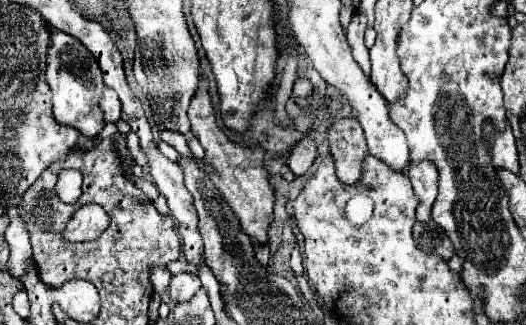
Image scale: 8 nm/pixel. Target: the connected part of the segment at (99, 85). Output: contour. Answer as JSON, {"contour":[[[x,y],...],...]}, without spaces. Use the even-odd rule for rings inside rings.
{"contour":[[[49,22],[45,24],[49,32],[49,46],[47,46],[47,70],[45,78],[53,94],[53,114],[55,120],[61,124],[77,128],[81,134],[93,138],[101,132],[105,126],[103,112],[99,108],[99,96],[103,96],[103,76],[99,72],[99,64],[95,64],[95,58],[87,48],[73,38],[71,34],[51,26]]]}

